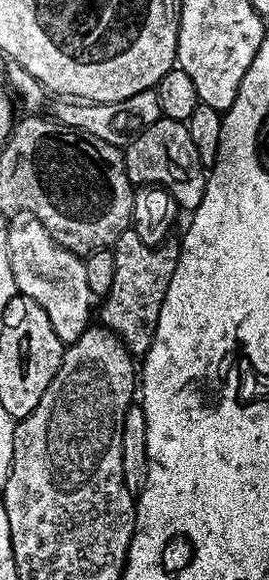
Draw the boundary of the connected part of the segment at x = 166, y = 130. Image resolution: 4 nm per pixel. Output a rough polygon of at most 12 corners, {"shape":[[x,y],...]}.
{"shape":[[157,120],[125,145],[131,184],[200,206],[208,172],[183,121]]}

